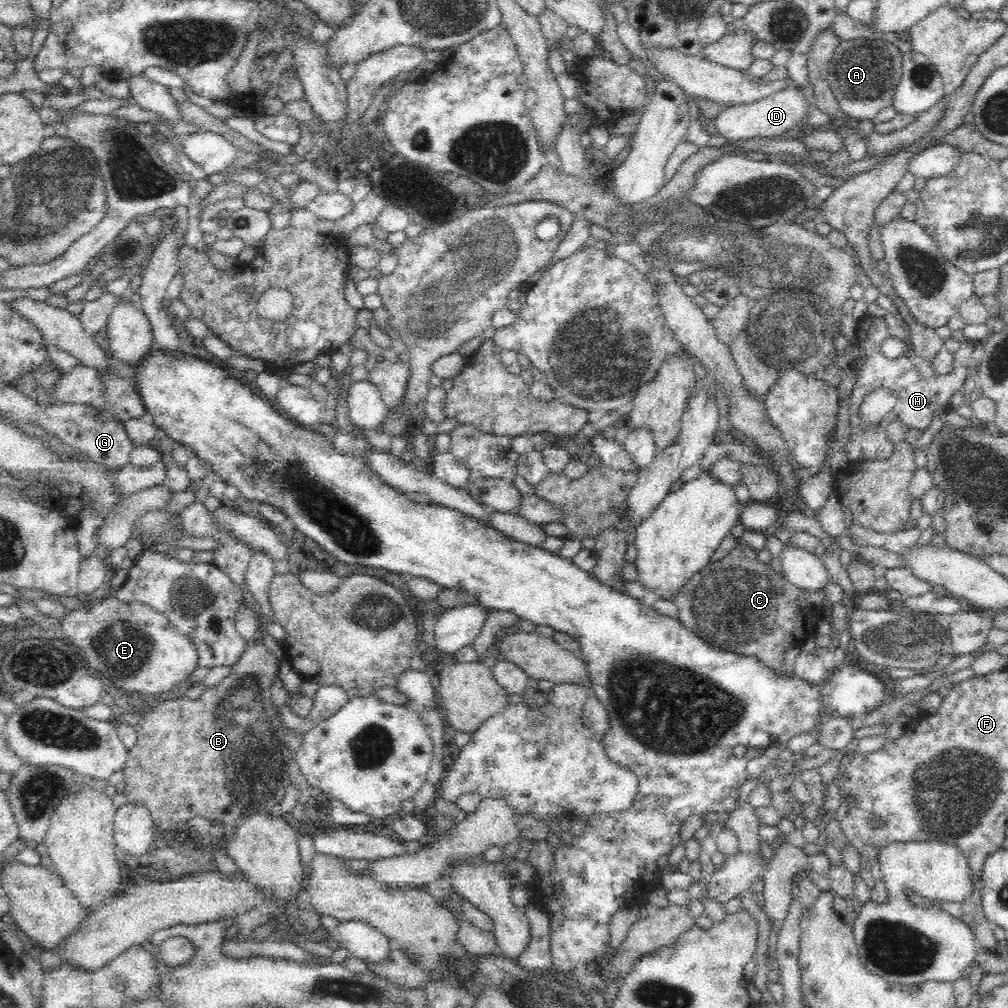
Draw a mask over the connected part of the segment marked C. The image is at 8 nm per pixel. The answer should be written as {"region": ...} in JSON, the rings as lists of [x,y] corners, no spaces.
{"region":[[[739,539],[738,544],[724,558],[709,562],[701,571],[693,574],[679,588],[672,601],[677,606],[677,619],[696,636],[712,647],[722,646],[725,652],[756,658],[762,667],[774,672],[781,672],[784,654],[790,648],[799,648],[806,640],[816,636],[816,626],[826,609],[824,589],[806,591],[792,586],[770,565],[760,562],[757,552],[743,539]]]}

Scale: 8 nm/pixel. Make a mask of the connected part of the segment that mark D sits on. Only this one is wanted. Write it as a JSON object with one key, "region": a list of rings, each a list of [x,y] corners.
{"region":[[[788,86],[756,102],[734,105],[722,110],[715,118],[711,133],[727,138],[728,141],[749,140],[754,137],[766,137],[767,139],[787,137],[804,124],[806,105],[807,102],[799,93],[797,86]]]}

